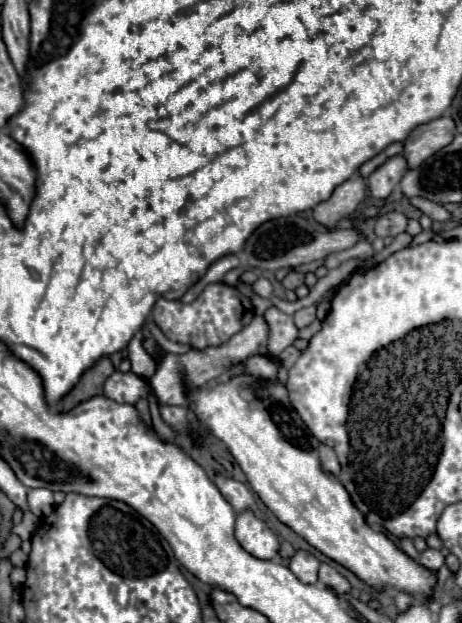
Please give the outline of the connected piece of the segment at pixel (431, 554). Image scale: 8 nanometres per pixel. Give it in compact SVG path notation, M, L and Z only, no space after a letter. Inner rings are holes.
M427 547L425 551L419 553L419 563L425 565L427 569L437 571L437 569L445 563L445 557L441 555L441 551L437 551L437 549L429 549L429 547Z

